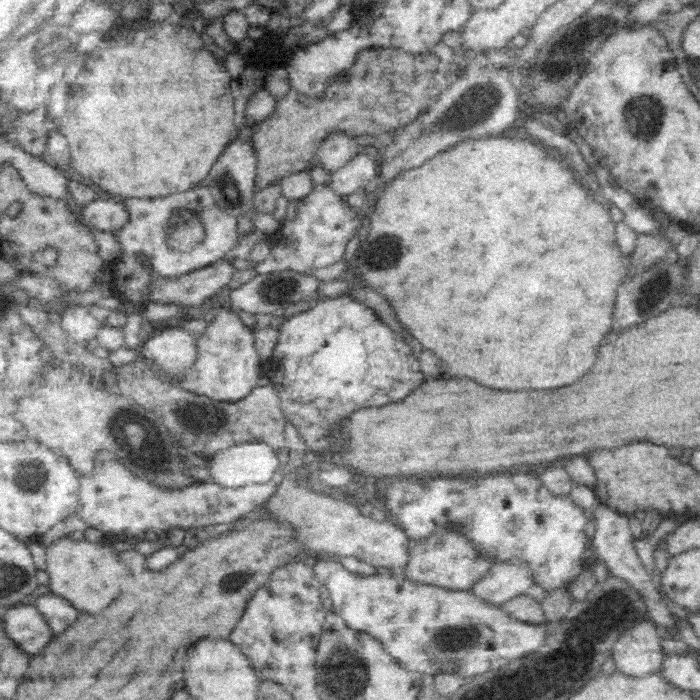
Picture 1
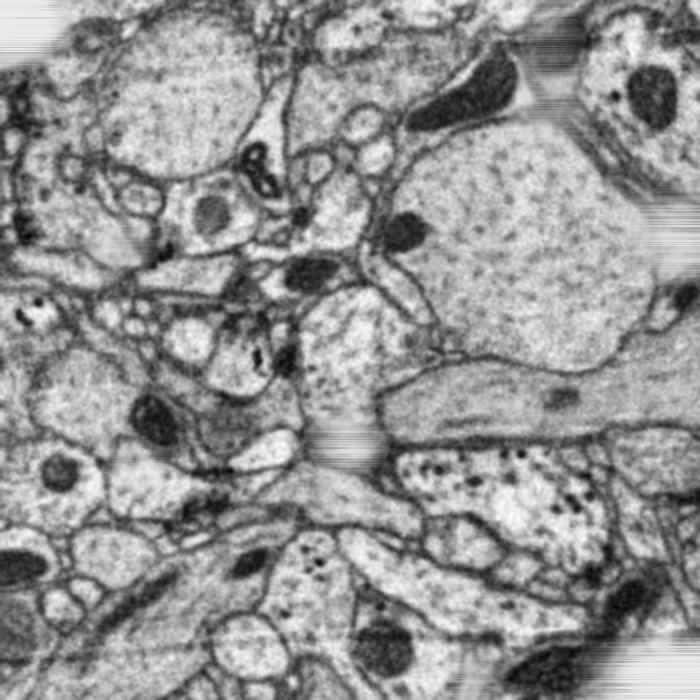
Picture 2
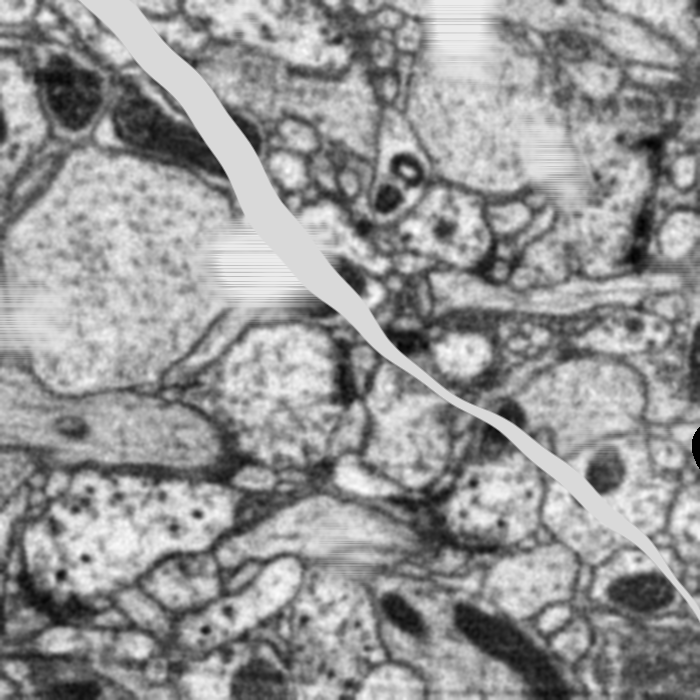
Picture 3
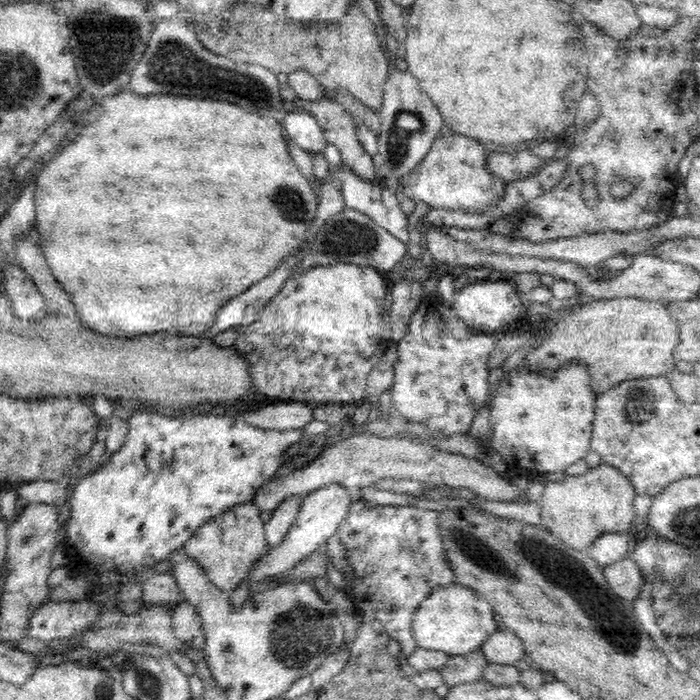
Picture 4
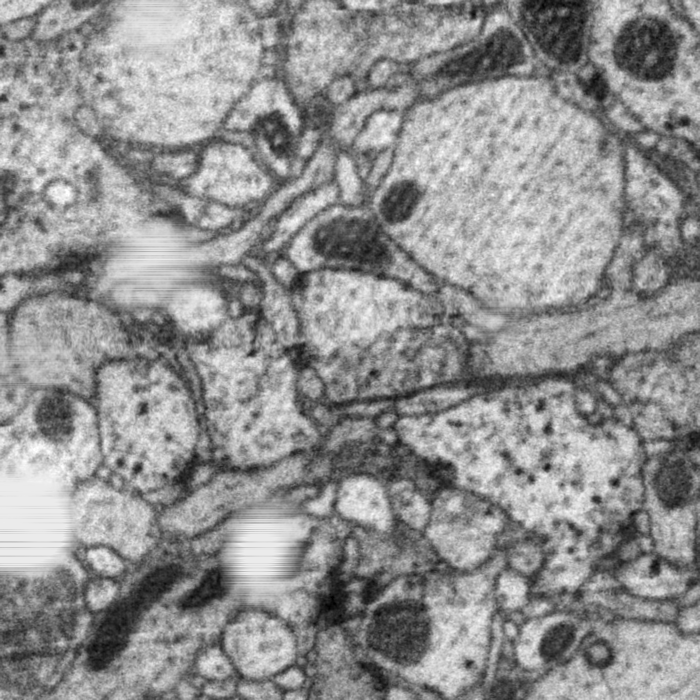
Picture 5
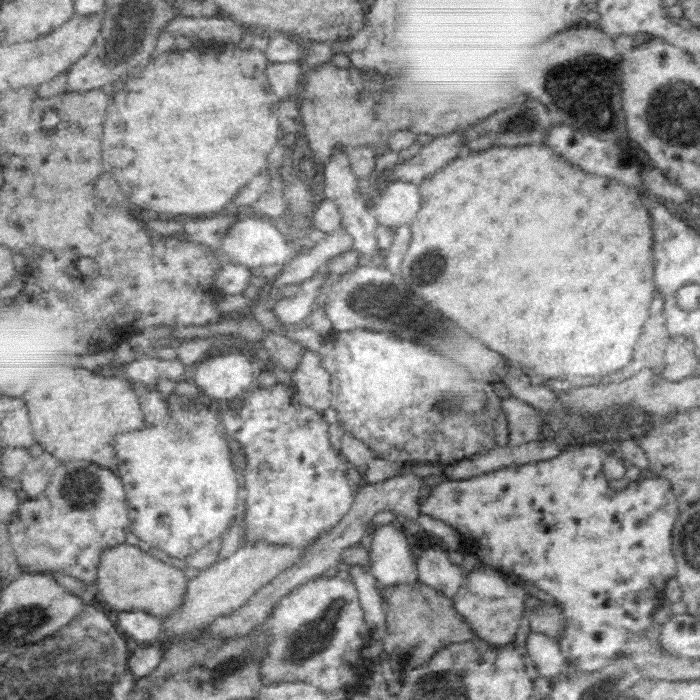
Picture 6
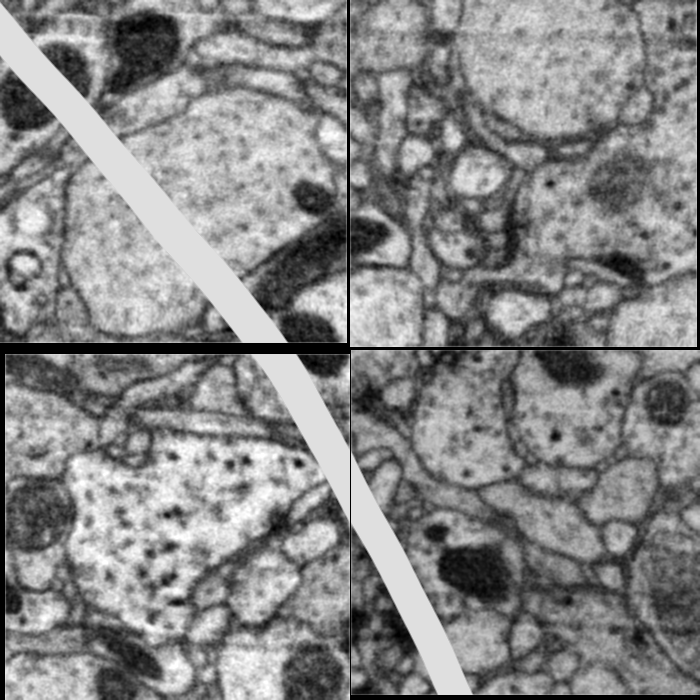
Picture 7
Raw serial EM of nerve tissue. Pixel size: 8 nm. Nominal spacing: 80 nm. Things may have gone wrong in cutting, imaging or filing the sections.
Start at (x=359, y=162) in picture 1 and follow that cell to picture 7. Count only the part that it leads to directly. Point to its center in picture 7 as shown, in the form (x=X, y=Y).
(x=339, y=146)

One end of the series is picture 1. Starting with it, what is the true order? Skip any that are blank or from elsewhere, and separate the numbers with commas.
1, 2, 3, 4, 5, 6, 7

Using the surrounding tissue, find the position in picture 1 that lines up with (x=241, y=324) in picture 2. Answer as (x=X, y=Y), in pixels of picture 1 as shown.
(x=222, y=334)

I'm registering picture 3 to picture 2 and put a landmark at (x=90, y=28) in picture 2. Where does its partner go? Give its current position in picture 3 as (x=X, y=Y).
(x=581, y=44)

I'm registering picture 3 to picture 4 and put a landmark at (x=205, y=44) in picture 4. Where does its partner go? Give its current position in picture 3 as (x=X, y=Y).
(x=167, y=105)

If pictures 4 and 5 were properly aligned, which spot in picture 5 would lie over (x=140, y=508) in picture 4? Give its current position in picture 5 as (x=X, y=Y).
(x=560, y=475)

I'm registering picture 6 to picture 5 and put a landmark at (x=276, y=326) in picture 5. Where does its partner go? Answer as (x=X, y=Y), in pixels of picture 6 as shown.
(x=306, y=387)

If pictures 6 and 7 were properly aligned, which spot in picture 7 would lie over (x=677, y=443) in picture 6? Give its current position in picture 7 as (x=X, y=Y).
(x=66, y=427)

